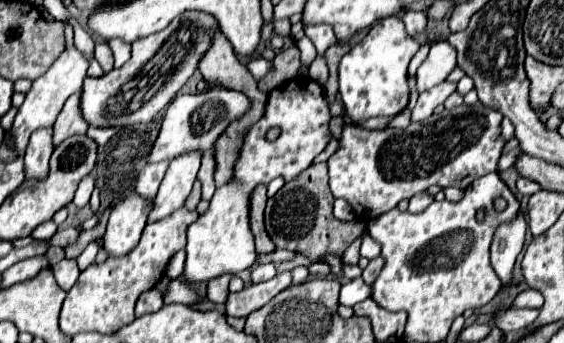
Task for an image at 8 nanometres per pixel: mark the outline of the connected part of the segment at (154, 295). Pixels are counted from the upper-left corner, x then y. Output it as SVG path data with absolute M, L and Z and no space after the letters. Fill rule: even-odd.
M149 289L149 291L141 293L141 297L137 301L137 307L135 307L135 315L141 317L141 315L147 315L147 313L155 313L161 307L163 307L161 291L159 289Z

